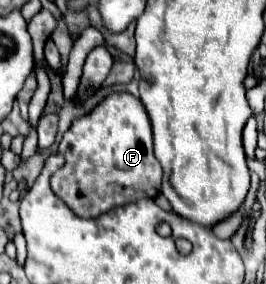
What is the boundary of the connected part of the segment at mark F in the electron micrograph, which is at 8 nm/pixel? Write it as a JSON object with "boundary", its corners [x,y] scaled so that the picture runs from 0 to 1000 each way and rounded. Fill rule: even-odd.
{"boundary":[[[481,320],[398,335],[338,398],[278,419],[218,525],[248,574],[188,644],[301,764],[368,764],[398,736],[602,680],[609,588],[571,518],[571,433],[534,356]]]}

